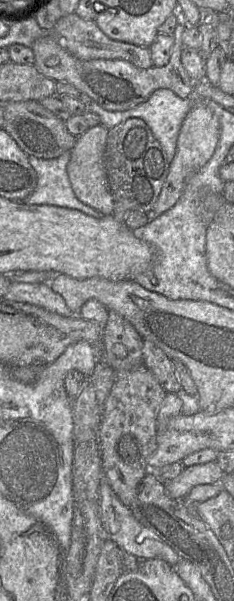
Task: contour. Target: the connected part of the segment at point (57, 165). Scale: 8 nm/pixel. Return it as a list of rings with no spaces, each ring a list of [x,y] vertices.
[[[71,150],[53,159],[29,156],[29,163],[37,174],[37,186],[22,201],[31,205],[53,205],[74,209],[93,217],[104,216],[100,211],[82,203],[74,194],[67,173],[70,158]]]

